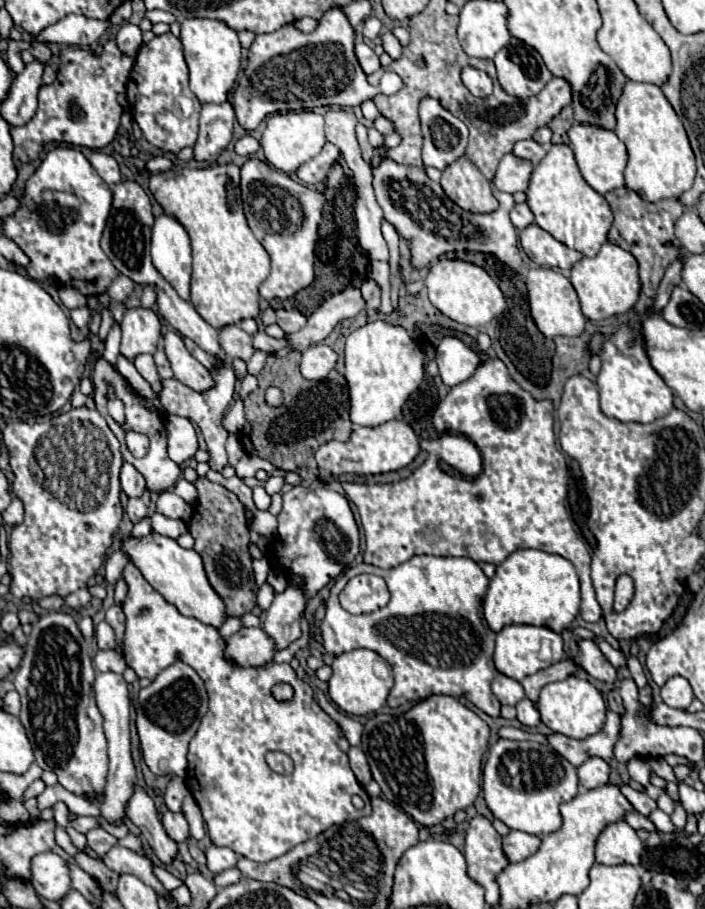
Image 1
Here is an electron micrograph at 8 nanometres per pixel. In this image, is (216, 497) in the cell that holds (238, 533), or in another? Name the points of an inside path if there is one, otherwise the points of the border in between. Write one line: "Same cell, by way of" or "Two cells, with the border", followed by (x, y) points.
Same cell, by way of (234, 512)

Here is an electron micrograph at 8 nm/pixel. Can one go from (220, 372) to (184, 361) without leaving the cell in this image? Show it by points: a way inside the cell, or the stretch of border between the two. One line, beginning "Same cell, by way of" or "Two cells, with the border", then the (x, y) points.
Two cells, with the border (210, 390), (210, 388), (215, 386), (212, 373), (188, 352), (184, 342)

